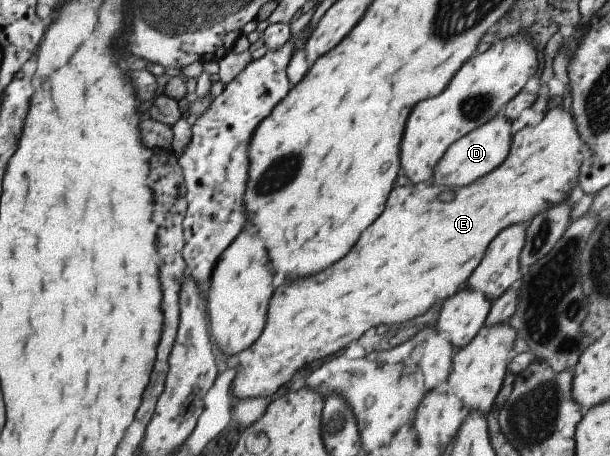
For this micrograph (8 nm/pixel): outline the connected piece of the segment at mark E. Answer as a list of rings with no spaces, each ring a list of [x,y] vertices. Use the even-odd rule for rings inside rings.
[[[558,106],[547,109],[536,126],[525,126],[515,132],[511,142],[512,150],[498,168],[472,184],[452,188],[450,200],[434,198],[432,188],[422,192],[412,192],[412,184],[392,188],[382,214],[358,236],[348,254],[312,276],[280,284],[270,298],[268,318],[258,338],[239,353],[224,358],[226,368],[235,372],[229,382],[233,396],[244,401],[280,393],[278,386],[295,380],[300,373],[296,370],[306,362],[310,364],[318,360],[317,364],[326,356],[342,350],[350,340],[362,336],[368,328],[410,320],[434,302],[452,296],[478,266],[490,238],[494,238],[502,226],[530,220],[540,210],[568,199],[577,182],[581,160],[591,154],[588,145],[577,135],[571,113]]]

